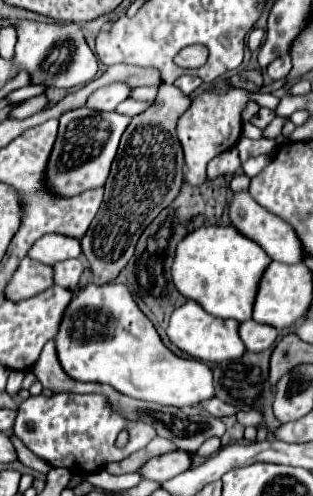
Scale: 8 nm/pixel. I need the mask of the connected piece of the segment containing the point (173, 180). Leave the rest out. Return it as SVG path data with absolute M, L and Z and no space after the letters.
M161 83L155 103L135 115L127 125L117 157L105 183L105 197L85 237L81 239L83 255L89 261L95 285L115 281L119 271L133 257L135 245L147 225L173 203L183 185L183 149L177 141L177 119L189 109L191 99L175 85Z

